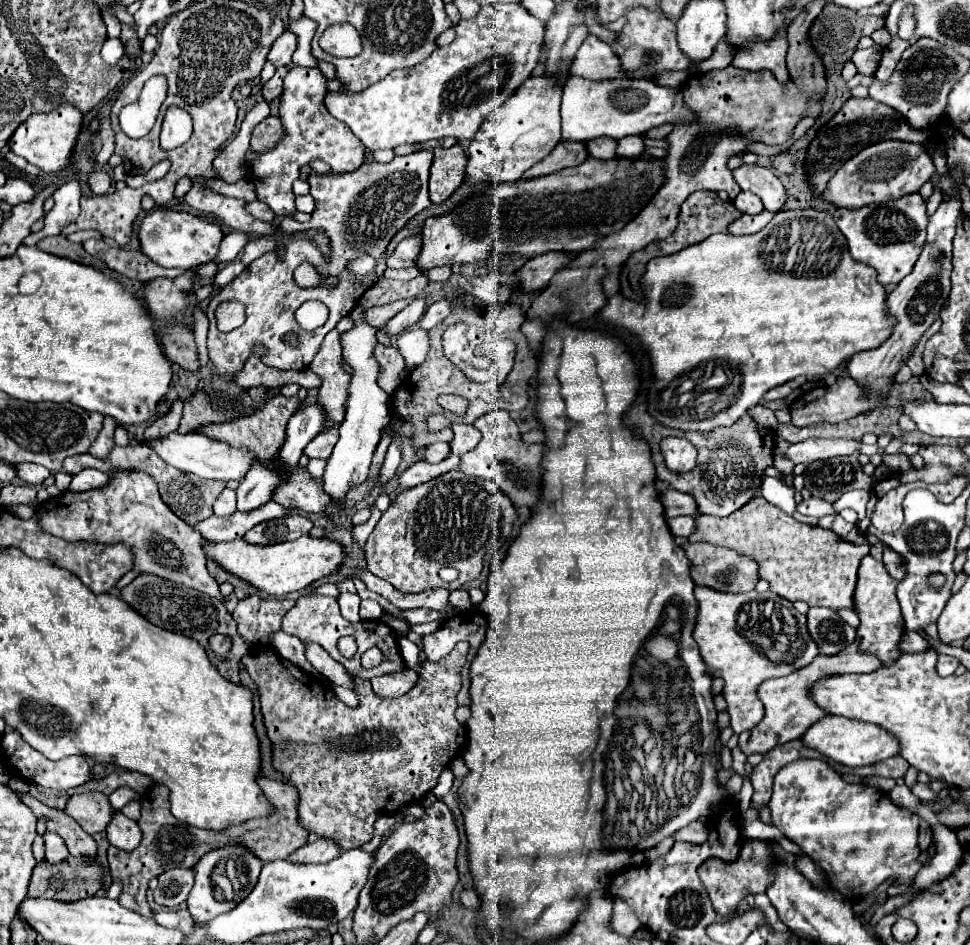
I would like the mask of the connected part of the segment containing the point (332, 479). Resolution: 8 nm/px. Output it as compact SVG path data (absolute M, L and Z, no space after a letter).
M356 305L356 309L352 309L352 313L350 313L356 327L340 335L344 359L350 363L354 373L352 373L352 383L348 387L346 419L340 425L340 439L338 439L330 459L326 461L326 469L324 469L324 475L322 475L324 493L332 501L342 499L344 493L348 493L348 489L360 485L360 481L364 481L368 477L370 459L372 459L372 453L376 451L376 445L380 441L382 427L390 423L390 399L376 385L378 371L380 371L376 359L372 357L372 351L374 351L374 345L376 345L376 329L362 321L362 313L364 313L364 309Z

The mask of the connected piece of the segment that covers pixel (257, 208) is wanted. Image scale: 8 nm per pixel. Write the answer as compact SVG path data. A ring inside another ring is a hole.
M252 201L246 205L246 211L262 221L272 221L274 219L274 213L268 209L268 205L264 205L262 201Z

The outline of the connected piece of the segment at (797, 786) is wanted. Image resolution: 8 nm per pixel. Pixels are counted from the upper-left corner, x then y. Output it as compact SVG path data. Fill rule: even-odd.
M800 759L800 761L792 761L792 765L786 765L784 769L780 769L780 773L776 775L774 779L774 793L772 793L770 803L768 807L771 811L772 824L776 826L785 835L786 838L794 841L828 877L828 883L840 891L844 897L848 899L858 899L858 897L864 897L868 893L872 893L878 885L882 885L884 881L892 879L894 885L912 885L914 883L914 875L918 873L918 869L922 867L918 863L918 855L920 855L920 849L918 849L918 817L916 813L908 813L908 809L900 809L896 807L888 795L884 795L882 791L874 789L874 787L864 787L864 785L852 785L852 783L846 783L826 761L822 759Z

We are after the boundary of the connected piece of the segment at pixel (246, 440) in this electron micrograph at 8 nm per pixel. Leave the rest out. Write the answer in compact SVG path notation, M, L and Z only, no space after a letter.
M274 393L274 395L268 399L266 407L254 411L252 415L242 417L242 419L234 419L234 421L230 421L230 423L206 425L206 427L202 429L202 433L208 435L208 437L214 437L214 439L218 439L218 441L226 441L226 443L232 445L232 447L252 449L254 455L256 455L256 459L258 459L258 463L262 463L262 461L266 461L266 459L272 459L272 457L278 453L278 449L282 447L284 435L286 435L286 433L284 433L284 431L286 431L286 423L288 423L288 419L300 408L298 399L296 399L296 401L295 399L296 397L288 398L284 397L284 395L280 395L280 393Z

